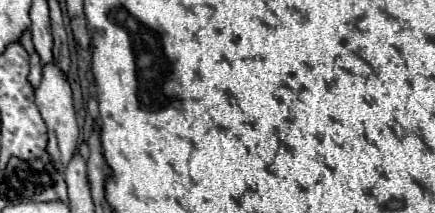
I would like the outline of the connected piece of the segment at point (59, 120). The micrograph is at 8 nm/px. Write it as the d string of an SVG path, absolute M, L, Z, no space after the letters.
M48 63L48 65L42 67L42 83L36 89L36 105L38 105L42 117L48 125L48 155L50 155L50 161L54 163L54 167L58 167L58 171L64 173L64 169L68 167L68 163L70 163L70 159L76 151L78 125L76 125L76 113L74 113L74 105L72 105L70 85L54 63Z

